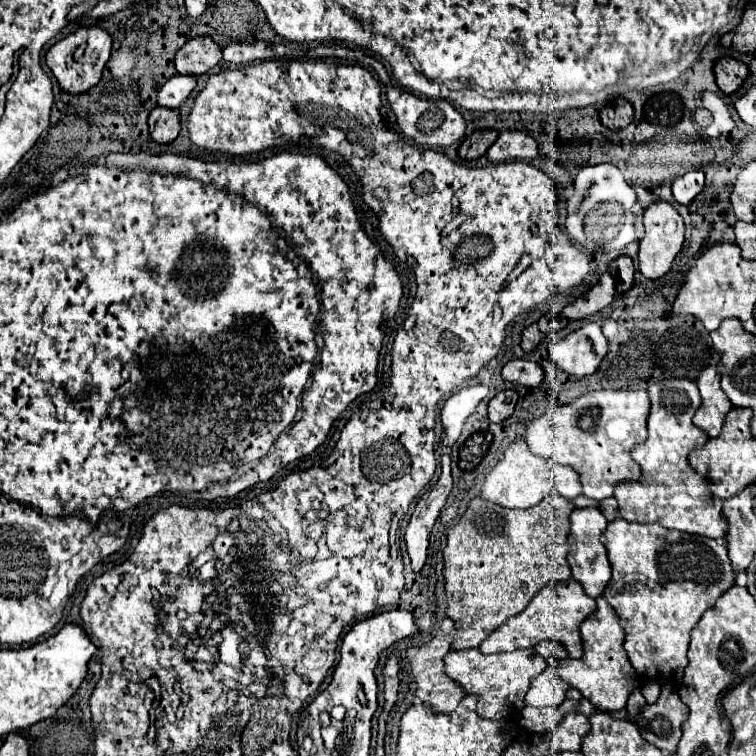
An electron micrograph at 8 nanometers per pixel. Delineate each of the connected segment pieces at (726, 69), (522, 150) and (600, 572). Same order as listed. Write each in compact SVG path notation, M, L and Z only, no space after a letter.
M731 57L717 59L713 71L715 71L715 83L725 95L735 93L741 87L741 83L747 79L747 75L749 75L747 65L743 65L737 59L731 59Z
M521 131L501 133L499 139L487 151L487 157L495 163L501 161L517 161L517 159L533 159L537 157L537 141Z
M587 507L587 509L575 509L571 513L571 533L567 537L569 541L569 567L571 567L571 577L575 581L579 581L585 589L585 593L589 597L597 597L605 591L605 587L609 585L611 579L611 565L607 561L607 551L603 547L603 543L599 541L601 531L607 527L607 519L603 517L603 513L597 507Z

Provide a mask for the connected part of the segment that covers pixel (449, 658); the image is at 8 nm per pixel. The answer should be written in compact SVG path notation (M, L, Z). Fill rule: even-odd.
M479 649L449 651L445 655L445 673L467 693L477 695L477 715L483 719L503 719L517 715L525 703L523 697L529 691L533 677L545 669L545 659L533 649L521 649L513 653L481 655Z

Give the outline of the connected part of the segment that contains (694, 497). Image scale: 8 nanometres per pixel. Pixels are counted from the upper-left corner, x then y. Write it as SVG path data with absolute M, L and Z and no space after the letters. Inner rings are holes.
M665 379L653 383L647 389L647 393L651 401L649 435L643 443L631 449L631 457L641 467L641 477L637 481L616 485L613 497L619 503L619 515L627 521L659 523L667 529L677 529L689 535L723 539L725 537L725 517L721 515L723 501L711 497L709 481L701 479L701 475L697 475L687 461L689 451L693 451L695 447L703 445L709 439L691 421L701 405L697 385L689 379Z

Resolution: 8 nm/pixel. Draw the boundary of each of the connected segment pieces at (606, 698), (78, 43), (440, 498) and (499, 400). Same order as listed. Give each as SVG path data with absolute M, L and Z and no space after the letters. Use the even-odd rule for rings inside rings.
M601 597L595 599L597 609L581 623L581 641L583 641L583 657L581 659L561 659L557 667L557 675L561 675L571 687L581 691L585 699L589 699L597 709L605 713L613 713L625 707L631 691L639 687L639 675L633 671L625 649L623 649L623 627L619 625L619 617L609 607L609 603Z
M97 25L81 27L75 33L67 35L65 39L57 41L47 51L47 65L53 71L55 79L59 81L61 89L65 89L69 93L83 93L83 91L89 91L91 87L95 87L99 83L99 79L101 79L101 71L103 71L105 63L109 61L111 43L113 43L111 35L105 29L97 27ZM79 47L81 47L81 51L77 53Z
M449 485L443 489L437 489L437 491L425 491L425 495L417 501L415 511L411 515L411 521L405 529L407 553L409 553L411 567L415 573L419 573L423 563L425 563L429 533L433 529L435 519L439 517L439 511L445 505L447 495L449 495Z
M505 389L499 391L491 401L489 401L489 419L491 423L501 423L505 421L517 403L517 391L515 389Z

